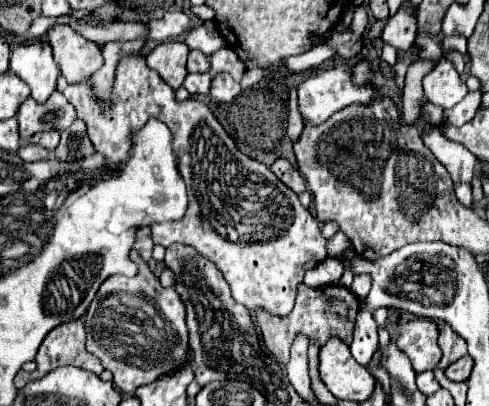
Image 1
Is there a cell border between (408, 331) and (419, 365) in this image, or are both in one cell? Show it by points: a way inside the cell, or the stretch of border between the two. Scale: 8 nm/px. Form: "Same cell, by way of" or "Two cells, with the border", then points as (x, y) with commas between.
Same cell, by way of (424, 335), (424, 358)

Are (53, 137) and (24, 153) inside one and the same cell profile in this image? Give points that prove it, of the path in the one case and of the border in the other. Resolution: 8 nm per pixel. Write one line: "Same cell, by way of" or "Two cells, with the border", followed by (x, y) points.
Two cells, with the border (29, 143), (31, 145), (43, 146), (47, 151), (52, 152)

